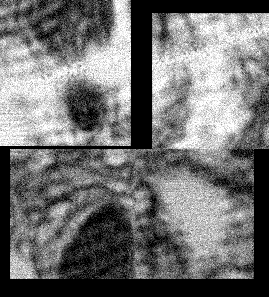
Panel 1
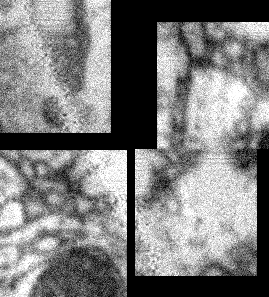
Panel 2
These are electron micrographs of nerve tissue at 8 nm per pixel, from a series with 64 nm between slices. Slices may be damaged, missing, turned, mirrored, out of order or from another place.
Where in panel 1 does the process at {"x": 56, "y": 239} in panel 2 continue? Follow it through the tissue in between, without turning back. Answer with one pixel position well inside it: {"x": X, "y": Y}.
{"x": 61, "y": 210}

